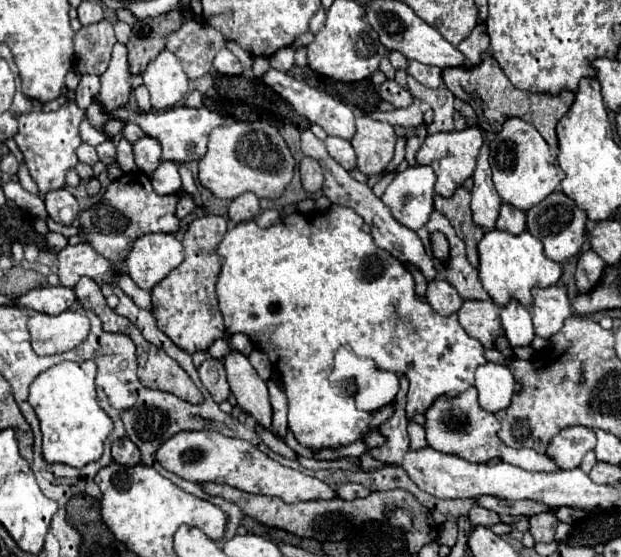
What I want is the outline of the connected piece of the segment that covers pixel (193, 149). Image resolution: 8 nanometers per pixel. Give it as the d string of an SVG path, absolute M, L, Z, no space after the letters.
M171 107L165 113L133 113L129 109L119 109L119 111L111 111L111 119L119 119L123 123L129 123L135 117L135 123L145 131L145 135L157 139L161 143L161 161L173 161L173 163L185 163L185 161L197 161L203 157L203 153L207 151L207 135L211 133L211 129L215 129L217 125L225 123L225 117L221 117L215 111L209 111L207 107L199 107L199 109L191 109L191 107Z

